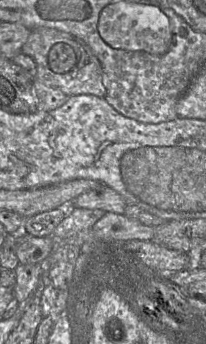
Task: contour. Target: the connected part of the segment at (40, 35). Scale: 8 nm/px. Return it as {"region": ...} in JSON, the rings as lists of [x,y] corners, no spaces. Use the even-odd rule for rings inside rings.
{"region":[[[37,28],[31,30],[21,53],[35,61],[37,67],[35,80],[61,90],[68,97],[90,94],[105,98],[107,90],[101,63],[80,38],[54,28]]]}

